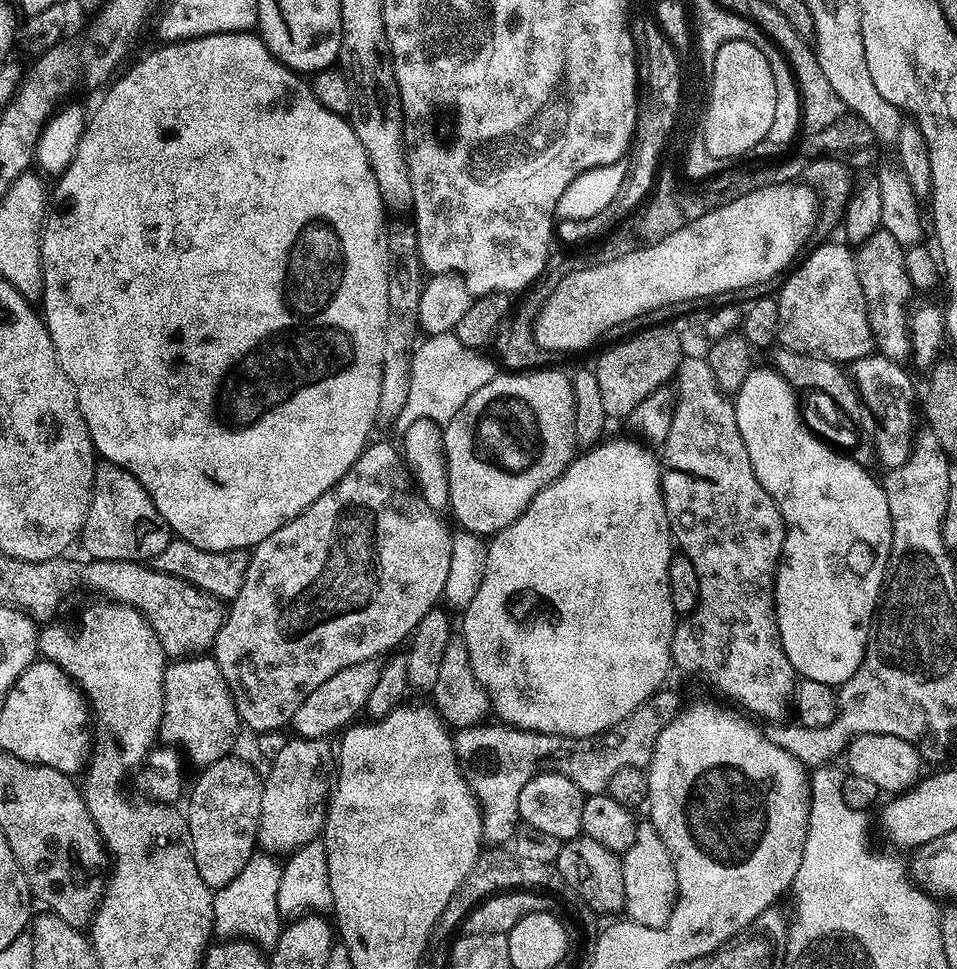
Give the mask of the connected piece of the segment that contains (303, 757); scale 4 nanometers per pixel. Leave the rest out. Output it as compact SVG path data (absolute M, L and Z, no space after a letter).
M303 738L289 739L288 744L279 751L267 765L268 776L263 777L262 810L260 825L256 831L259 847L265 853L291 854L297 852L306 842L317 839L321 835L324 818L328 815L328 798L334 787L334 748L328 745L327 739L305 740Z

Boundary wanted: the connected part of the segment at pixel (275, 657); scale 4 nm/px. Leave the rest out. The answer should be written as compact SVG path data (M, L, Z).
M372 442L333 488L326 490L326 494L318 497L309 508L303 508L293 520L274 530L270 538L251 549L242 590L238 590L238 594L230 601L229 608L232 609L226 612L226 619L216 632L216 639L212 641L210 649L218 670L222 670L222 678L226 678L226 686L234 698L234 706L245 729L253 728L253 733L259 734L291 725L298 706L302 706L302 702L306 702L306 698L310 698L310 694L314 694L314 690L318 690L318 686L322 686L326 678L334 678L334 674L338 674L338 670L346 670L346 666L383 657L383 652L388 654L399 649L396 647L411 637L425 614L441 603L446 574L450 574L453 533L448 532L447 526L440 521L440 516L441 513L428 505L420 489L416 487L414 477L404 463L401 449L397 445L395 448L392 444Z

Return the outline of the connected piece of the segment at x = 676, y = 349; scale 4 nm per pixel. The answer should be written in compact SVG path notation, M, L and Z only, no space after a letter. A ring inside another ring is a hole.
M661 326L658 328L645 328L643 332L637 332L629 340L621 340L613 343L613 348L608 348L600 356L600 361L594 365L594 371L598 378L598 387L602 394L602 406L606 406L606 414L610 418L626 418L654 390L665 387L675 377L676 370L680 366L682 351L680 352L680 336L675 332L675 327Z

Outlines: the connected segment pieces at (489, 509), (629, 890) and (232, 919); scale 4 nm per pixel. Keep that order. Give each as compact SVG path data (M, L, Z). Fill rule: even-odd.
M541 367L539 370L516 370L511 374L497 374L493 380L486 382L486 386L482 386L482 390L478 390L478 394L474 394L474 398L470 398L470 402L466 402L466 406L462 406L462 410L458 410L458 414L454 414L452 420L443 425L444 461L448 464L448 500L450 510L456 514L457 520L461 523L460 526L465 531L473 532L475 536L491 538L497 532L501 532L506 526L513 524L528 509L532 499L547 484L555 482L568 469L568 465L572 463L577 455L578 445L576 443L576 431L574 430L574 422L576 421L574 390L572 389L569 373L555 372L552 368L543 368Z
M640 822L636 826L634 846L622 854L622 882L626 886L624 907L626 916L641 929L664 928L670 922L670 914L676 905L678 896L678 882L676 881L676 867L654 826L650 822Z
M254 854L242 874L226 886L215 889L212 905L214 906L215 935L220 938L235 938L247 942L260 950L270 950L277 944L282 927L282 917L278 910L278 885L281 882L283 867L266 854Z

